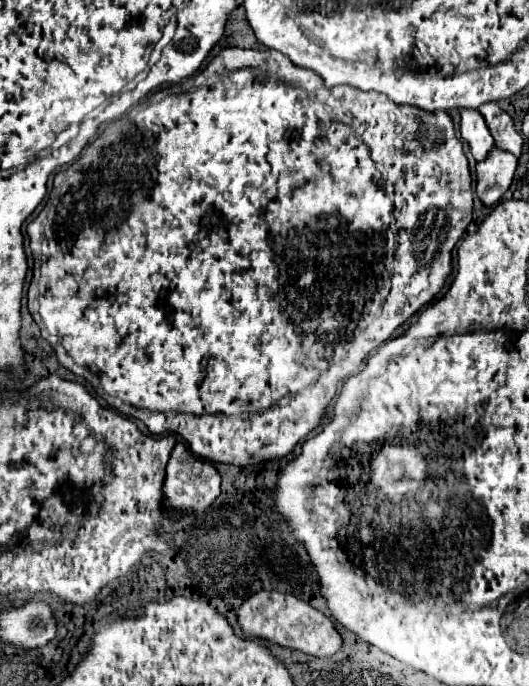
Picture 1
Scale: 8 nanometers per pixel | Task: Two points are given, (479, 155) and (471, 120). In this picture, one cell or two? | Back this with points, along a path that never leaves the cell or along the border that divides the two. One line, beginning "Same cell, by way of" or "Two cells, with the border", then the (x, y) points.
Same cell, by way of (473, 135)

